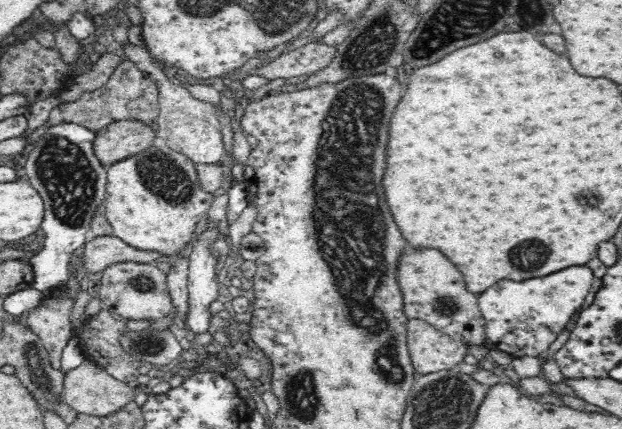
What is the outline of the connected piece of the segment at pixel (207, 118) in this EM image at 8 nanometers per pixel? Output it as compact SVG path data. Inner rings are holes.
M130 42L121 44L121 48L127 59L158 83L160 109L154 125L157 135L165 140L166 145L173 151L187 156L195 164L221 164L225 161L227 151L223 146L223 136L214 106L191 96L187 87L169 81L164 70L158 68L152 61L147 48Z

